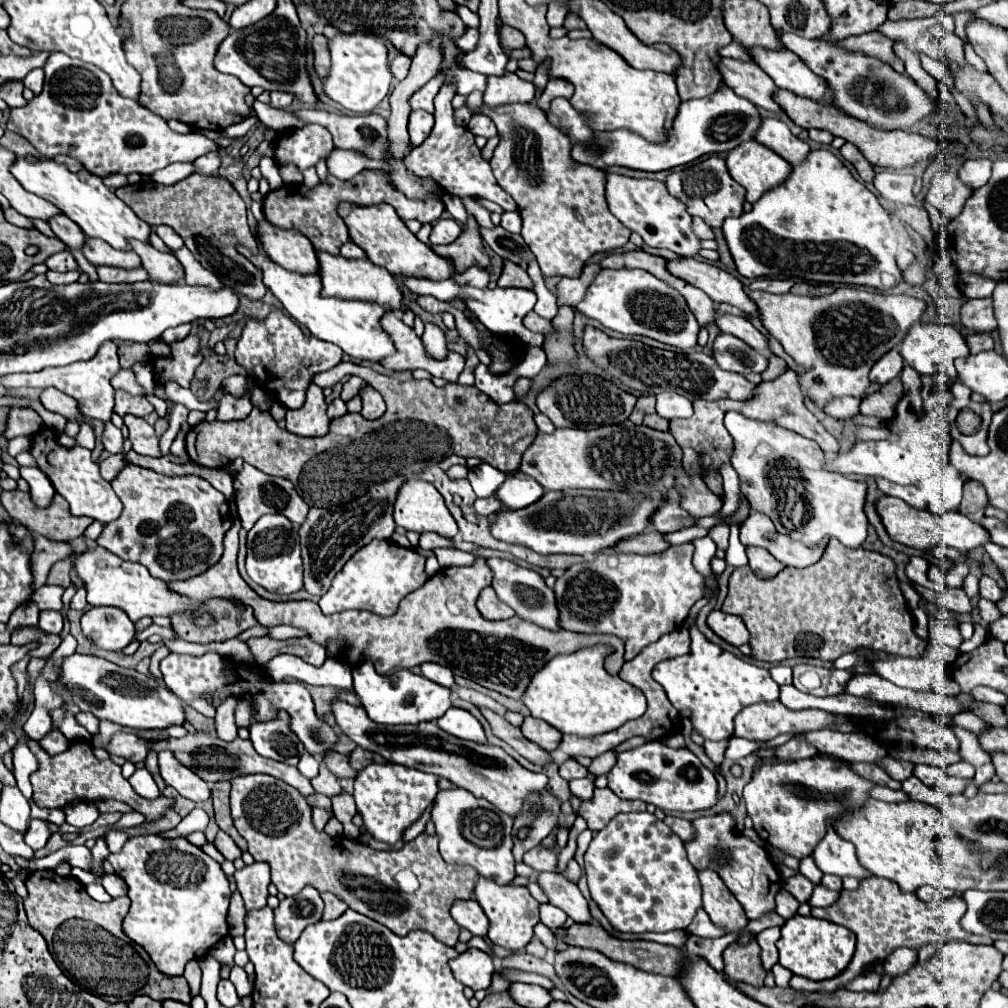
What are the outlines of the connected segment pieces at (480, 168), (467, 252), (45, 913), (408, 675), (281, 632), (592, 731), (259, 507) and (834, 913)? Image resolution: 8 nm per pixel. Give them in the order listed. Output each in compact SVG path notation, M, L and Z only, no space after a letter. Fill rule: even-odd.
M443 85L439 95L435 97L435 127L431 131L431 135L425 139L425 143L417 149L413 149L407 157L405 157L405 167L419 175L419 177L431 177L433 181L439 183L439 187L445 193L457 195L457 197L481 197L481 199L489 199L497 205L501 205L505 211L515 211L517 203L511 199L509 193L505 193L493 173L489 163L481 157L479 147L475 145L475 137L465 129L465 127L457 127L453 121L453 107L451 107L451 99L455 95L455 89L451 85Z
M469 217L467 229L457 237L457 241L449 245L431 245L431 249L439 257L447 257L453 261L453 273L463 273L465 269L469 269L469 265L477 265L485 271L489 271L491 267L489 255L483 247L483 239L477 231L477 221L473 217Z
M33 871L29 877L27 877L27 899L23 901L25 905L25 913L27 913L27 919L29 919L29 925L33 929L37 929L47 945L51 945L51 937L55 933L55 929L67 921L67 919L85 919L85 921L91 921L99 927L103 927L105 931L109 931L113 937L117 939L127 939L125 933L121 931L121 923L123 923L123 917L127 915L129 911L129 897L127 895L117 897L109 903L99 903L99 901L93 901L85 889L81 887L79 881L71 879L71 877L59 877L55 875L55 871Z
M361 663L353 669L355 693L375 723L381 725L417 725L421 721L435 721L451 707L451 689L441 687L423 675L415 675L409 669L399 669L391 677L376 672L373 663Z
M279 625L279 627L271 627L269 629L271 637L275 639L289 639L289 637L305 637L307 631L297 629L297 627L289 627L289 625Z
M593 645L571 655L557 655L547 661L541 671L533 675L533 681L529 681L529 689L521 701L533 717L547 721L561 733L579 737L609 733L625 721L641 717L647 709L645 695L637 687L603 669L603 645Z
M243 465L241 471L233 477L233 487L235 487L235 501L237 501L237 511L239 511L239 519L243 523L243 529L249 531L259 517L269 515L269 513L281 513L285 517L289 517L289 521L293 521L295 525L301 525L307 517L307 503L299 497L299 493L295 491L293 483L281 477L269 477L265 473L261 473L259 469L255 469L253 465Z
M869 877L861 881L861 887L855 891L841 891L841 897L837 903L825 909L811 909L811 915L817 919L825 919L831 923L845 925L857 935L857 949L855 955L849 963L849 967L837 975L835 979L825 979L825 981L811 981L799 975L793 975L789 985L797 991L835 991L841 985L849 983L857 975L861 975L869 965L875 961L885 961L889 953L893 953L897 947L911 947L919 949L927 943L947 943L953 939L963 939L967 943L983 943L991 945L993 941L989 937L977 937L971 933L965 933L961 929L961 917L965 913L965 901L961 897L951 897L943 903L931 901L923 903L917 899L915 893L901 893L895 881L881 879L881 877Z

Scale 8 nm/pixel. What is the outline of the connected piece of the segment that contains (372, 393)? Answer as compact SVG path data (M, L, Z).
M365 387L361 391L361 397L363 397L363 411L361 411L361 415L365 419L377 419L377 417L381 417L385 413L385 401L375 389Z

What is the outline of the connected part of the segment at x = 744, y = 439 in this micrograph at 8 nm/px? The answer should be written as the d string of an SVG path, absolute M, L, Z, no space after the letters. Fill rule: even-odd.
M737 411L725 413L725 427L733 437L731 465L739 473L741 493L749 499L751 509L767 515L779 533L789 535L791 539L803 541L805 545L815 545L823 537L835 537L847 547L861 547L867 537L867 517L863 513L865 505L865 483L847 479L839 473L825 471L825 455L811 439L805 439L789 429L783 429L769 421L755 421Z

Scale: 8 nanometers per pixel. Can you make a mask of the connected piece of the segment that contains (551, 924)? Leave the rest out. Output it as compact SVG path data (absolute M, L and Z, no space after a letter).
M549 903L547 905L541 905L541 923L545 927L549 927L553 931L553 929L563 927L565 921L567 921L567 915L561 909L557 909L557 907L549 905Z

